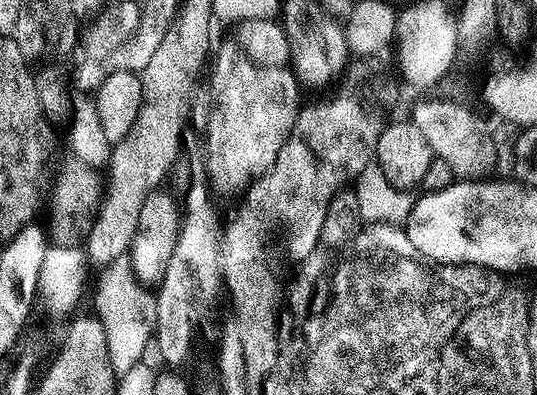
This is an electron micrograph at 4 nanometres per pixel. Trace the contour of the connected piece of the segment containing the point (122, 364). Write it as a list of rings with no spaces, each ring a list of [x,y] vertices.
[[[122,259],[106,263],[102,270],[104,271],[97,282],[94,313],[103,323],[110,364],[115,374],[120,377],[141,361],[143,350],[154,337],[156,295],[148,287],[134,281],[128,273],[125,273],[125,264]]]

